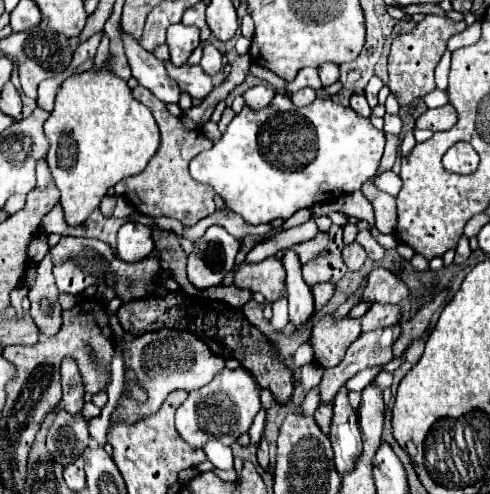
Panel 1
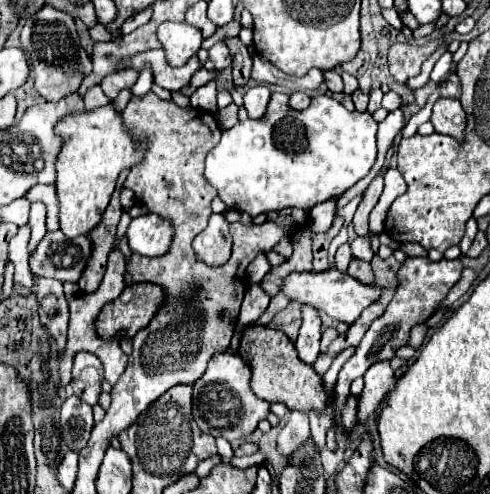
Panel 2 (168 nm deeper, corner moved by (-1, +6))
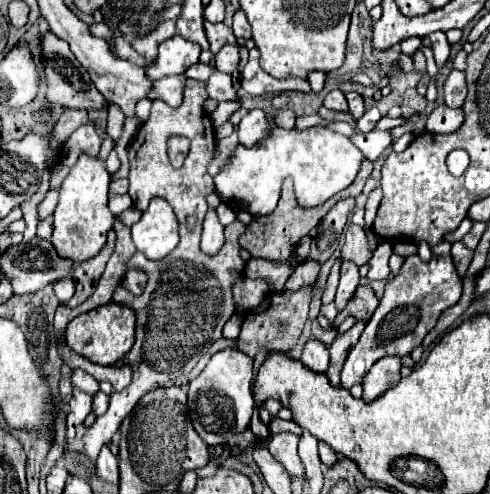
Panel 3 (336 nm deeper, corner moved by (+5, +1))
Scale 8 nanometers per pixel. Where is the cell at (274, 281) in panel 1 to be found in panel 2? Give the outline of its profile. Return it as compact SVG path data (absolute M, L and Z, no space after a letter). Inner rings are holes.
M329 269L329 271L323 271L323 273L291 273L285 279L281 291L287 293L289 299L311 305L317 311L325 311L331 319L343 321L347 325L351 325L361 315L361 311L365 307L369 307L373 301L377 301L379 295L381 295L381 287L363 285L363 283L355 281L351 275L341 273L337 269Z

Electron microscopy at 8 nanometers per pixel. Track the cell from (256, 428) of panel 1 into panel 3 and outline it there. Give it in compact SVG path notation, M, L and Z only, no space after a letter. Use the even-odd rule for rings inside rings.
M279 417L272 418L269 424L269 430L273 434L283 431L289 431L297 434L298 436L301 436L303 432L302 428L292 420L283 420Z

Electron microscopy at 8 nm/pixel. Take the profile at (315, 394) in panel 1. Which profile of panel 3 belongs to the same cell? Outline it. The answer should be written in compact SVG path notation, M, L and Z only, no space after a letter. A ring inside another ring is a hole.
M279 432L279 434L271 436L267 448L277 458L277 462L285 464L285 468L289 470L291 476L303 478L303 464L301 464L299 456L297 456L297 442L299 442L297 434Z

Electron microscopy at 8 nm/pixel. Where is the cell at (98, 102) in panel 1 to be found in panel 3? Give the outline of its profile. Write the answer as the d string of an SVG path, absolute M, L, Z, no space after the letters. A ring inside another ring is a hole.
M81 154L75 166L71 168L69 176L63 180L59 188L59 204L53 212L53 238L51 244L55 246L59 256L71 258L75 264L91 258L97 250L103 248L107 240L107 232L113 228L115 216L111 214L107 200L109 200L109 184L111 174L105 168L105 162L99 156Z

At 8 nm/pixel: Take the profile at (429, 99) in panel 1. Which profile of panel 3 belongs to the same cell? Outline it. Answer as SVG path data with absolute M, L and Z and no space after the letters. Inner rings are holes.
M451 70L443 84L443 98L449 108L461 108L463 100L467 96L467 84L465 84L465 74L459 70Z

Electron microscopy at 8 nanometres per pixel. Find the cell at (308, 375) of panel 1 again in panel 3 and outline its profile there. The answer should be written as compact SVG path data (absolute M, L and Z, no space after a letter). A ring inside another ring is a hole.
M357 320L351 330L347 330L343 336L339 334L339 336L333 340L333 344L329 346L331 362L329 362L329 368L327 368L325 374L327 374L327 378L329 378L329 382L331 382L333 386L339 386L339 372L341 372L341 366L343 366L343 362L345 362L345 358L347 358L347 352L357 344L357 340L359 340L359 336L361 336L365 324L367 324L367 322Z

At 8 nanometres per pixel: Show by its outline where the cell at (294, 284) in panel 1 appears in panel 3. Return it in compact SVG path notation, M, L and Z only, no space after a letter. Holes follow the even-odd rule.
M315 338L307 340L301 352L301 362L303 366L307 366L313 372L325 372L327 364L329 364L329 352L327 346Z

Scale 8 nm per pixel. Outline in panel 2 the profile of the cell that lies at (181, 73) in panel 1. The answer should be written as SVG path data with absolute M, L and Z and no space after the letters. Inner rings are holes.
M155 49L155 51L139 53L123 65L123 69L135 69L135 71L143 71L145 67L151 69L155 85L169 89L169 91L177 91L177 89L183 89L185 85L189 85L191 75L201 67L201 63L197 57L193 57L183 67L171 67L165 61L163 49Z

